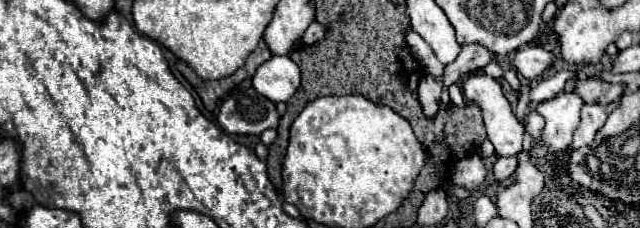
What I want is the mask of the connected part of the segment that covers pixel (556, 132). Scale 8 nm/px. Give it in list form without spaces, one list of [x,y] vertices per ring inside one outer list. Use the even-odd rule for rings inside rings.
[[[560,93],[552,101],[544,101],[536,107],[538,115],[544,117],[544,129],[532,145],[546,145],[550,155],[560,155],[570,151],[572,135],[580,123],[582,101],[576,93]]]

